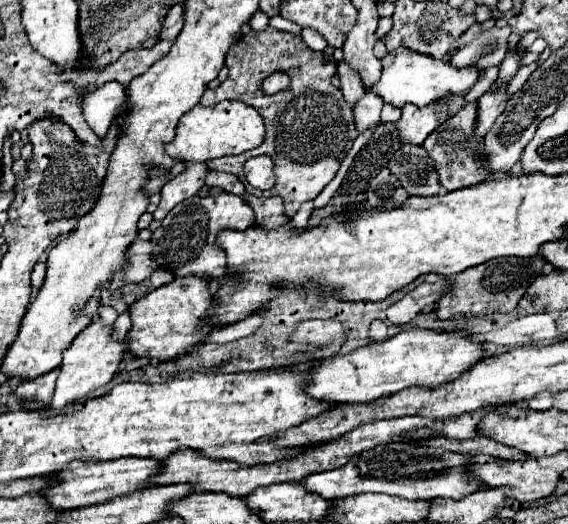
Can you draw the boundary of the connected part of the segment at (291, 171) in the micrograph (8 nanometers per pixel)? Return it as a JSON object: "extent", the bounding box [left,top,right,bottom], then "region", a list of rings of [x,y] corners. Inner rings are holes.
{"extent":[200,27,358,217],"region":[[[266,27],[264,31],[250,31],[242,35],[226,55],[228,79],[220,83],[218,89],[206,91],[200,99],[202,105],[216,105],[224,99],[236,99],[246,105],[252,105],[266,123],[266,139],[264,145],[254,149],[252,153],[242,153],[240,157],[220,157],[220,161],[210,161],[208,167],[214,171],[234,173],[246,187],[248,193],[256,197],[284,197],[286,215],[294,217],[302,203],[316,199],[322,189],[334,179],[340,163],[352,149],[352,143],[358,137],[354,127],[352,107],[344,101],[344,95],[338,87],[332,85],[332,77],[336,73],[334,57],[326,59],[324,53],[312,51],[300,35],[286,33],[274,27]],[[272,73],[290,75],[290,87],[278,91],[276,95],[266,95],[262,91],[262,81]],[[272,151],[274,173],[278,177],[274,189],[258,191],[254,189],[242,171],[244,163],[256,155],[268,155]]]}

